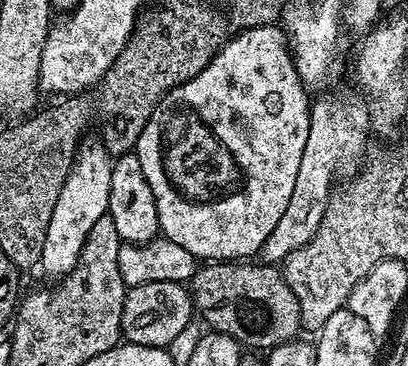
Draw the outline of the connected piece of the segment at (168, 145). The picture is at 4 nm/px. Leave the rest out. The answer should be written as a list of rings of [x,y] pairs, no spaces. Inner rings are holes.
[[[278,24],[257,26],[227,38],[214,59],[198,75],[168,91],[144,124],[144,132],[140,132],[136,147],[140,168],[144,168],[144,176],[152,188],[152,196],[156,196],[156,216],[161,237],[172,244],[180,244],[180,248],[188,248],[188,252],[192,252],[192,256],[199,260],[253,259],[250,257],[261,251],[268,236],[272,236],[272,228],[276,228],[280,216],[284,216],[284,208],[288,208],[288,199],[295,187],[296,172],[300,172],[300,156],[304,156],[304,144],[308,140],[310,123],[311,99],[306,98],[306,93],[307,87],[294,66],[294,55],[290,53],[285,31]],[[200,120],[208,120],[210,130],[206,130],[206,136],[216,138],[218,134],[244,166],[232,170],[232,178],[228,180],[228,184],[218,188],[212,196],[190,194],[190,190],[174,190],[184,186],[180,186],[176,180],[166,178],[164,172],[170,172],[168,162],[154,162],[168,160],[158,156],[170,156],[170,150],[176,148],[188,134],[194,132],[196,136],[196,132],[202,132],[198,126]]]

